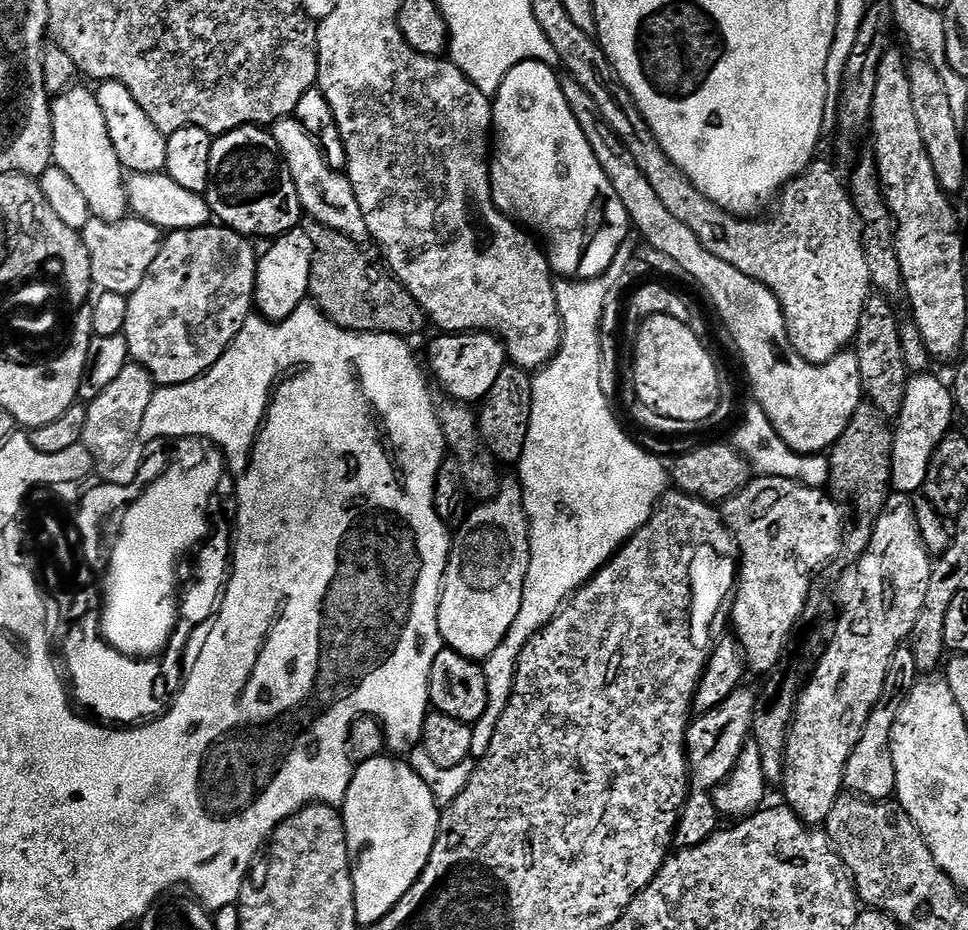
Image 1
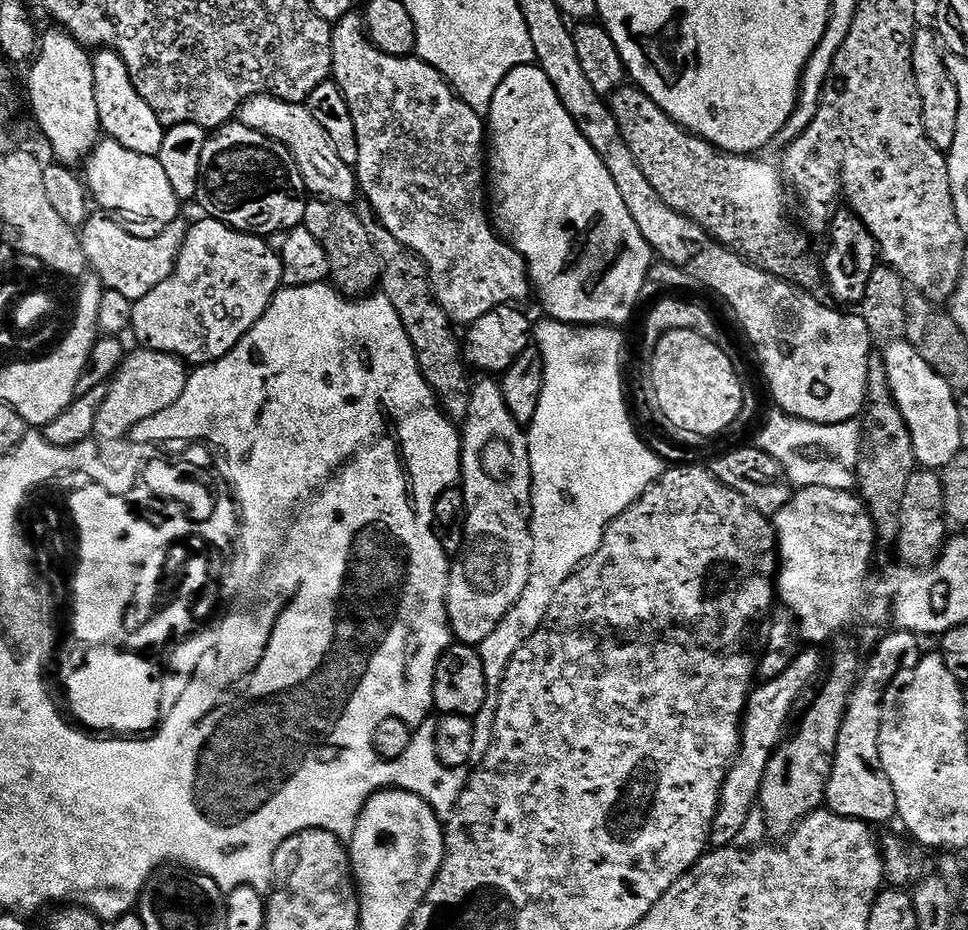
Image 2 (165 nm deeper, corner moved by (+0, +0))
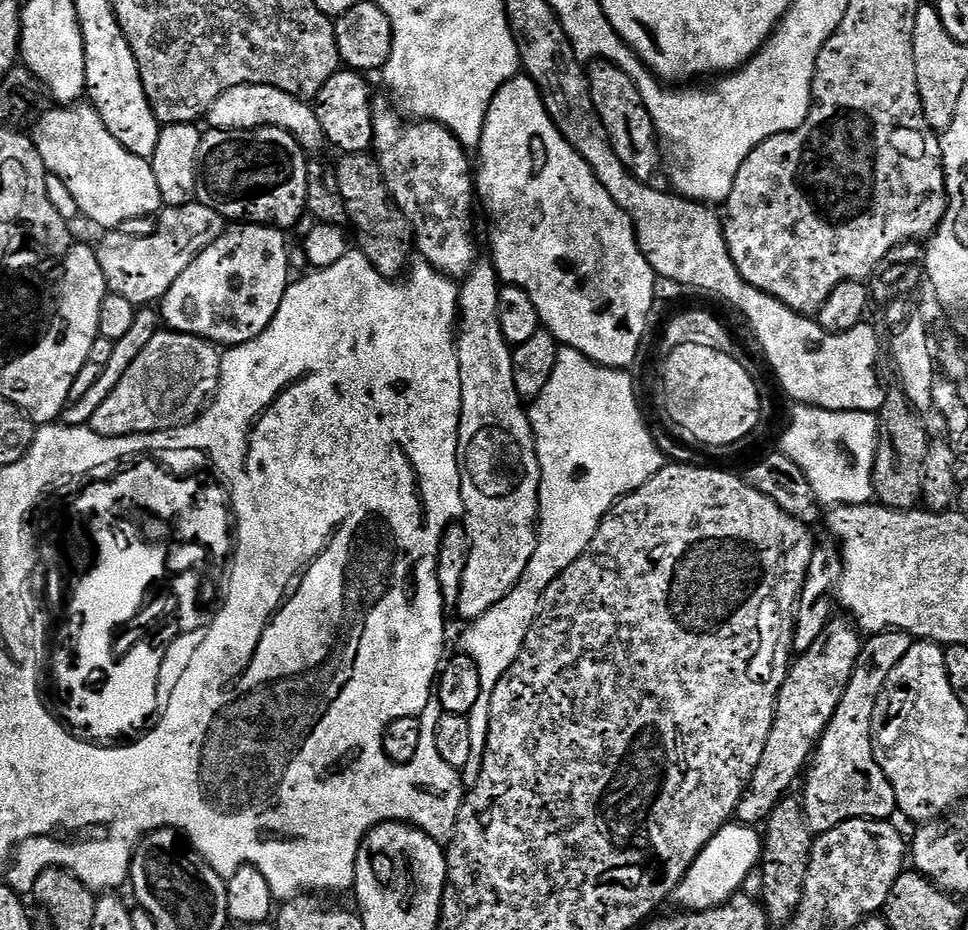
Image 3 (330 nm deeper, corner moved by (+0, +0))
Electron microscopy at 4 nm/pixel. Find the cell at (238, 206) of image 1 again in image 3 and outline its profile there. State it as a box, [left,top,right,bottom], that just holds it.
[196,128,309,230]

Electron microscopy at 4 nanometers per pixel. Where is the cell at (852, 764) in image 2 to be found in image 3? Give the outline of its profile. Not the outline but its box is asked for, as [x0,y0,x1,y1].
[803,630,914,834]

